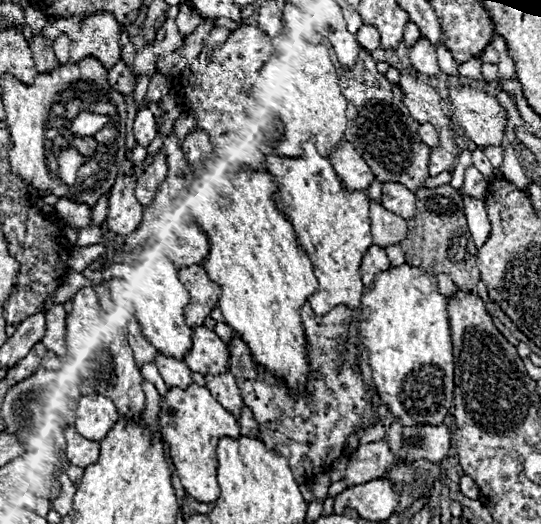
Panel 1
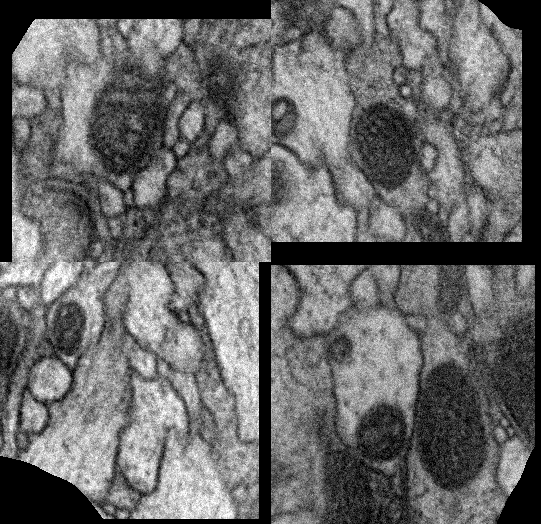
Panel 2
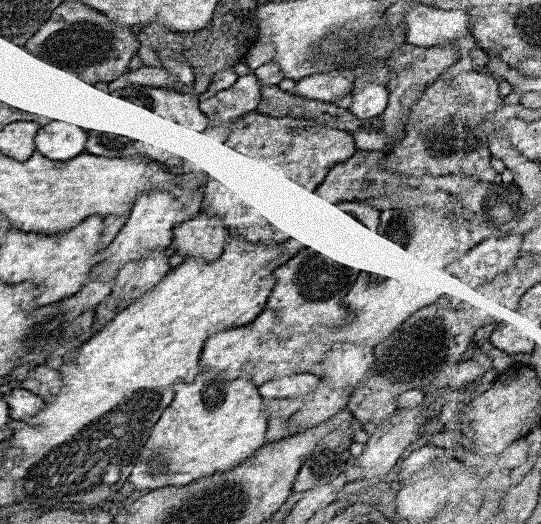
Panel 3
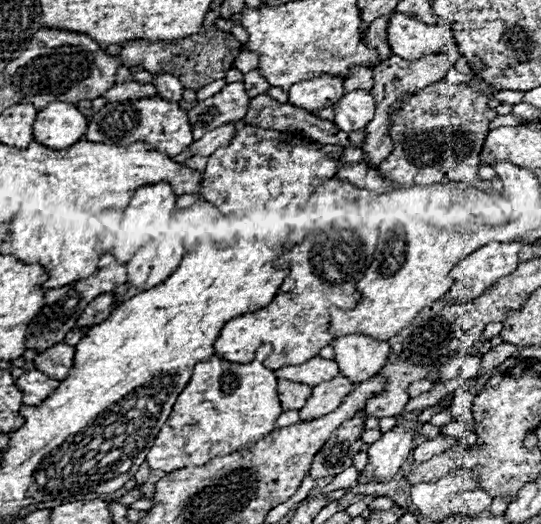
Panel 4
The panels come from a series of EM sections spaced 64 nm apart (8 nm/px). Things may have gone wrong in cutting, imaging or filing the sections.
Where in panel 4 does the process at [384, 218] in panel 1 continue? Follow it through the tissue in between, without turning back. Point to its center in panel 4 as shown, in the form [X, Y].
[292, 396]

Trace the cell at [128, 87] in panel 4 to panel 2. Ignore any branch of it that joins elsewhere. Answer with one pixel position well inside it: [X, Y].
[65, 271]

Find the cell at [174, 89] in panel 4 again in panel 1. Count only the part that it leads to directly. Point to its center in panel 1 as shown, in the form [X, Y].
[15, 348]

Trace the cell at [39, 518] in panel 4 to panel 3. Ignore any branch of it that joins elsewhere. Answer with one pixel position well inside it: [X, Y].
[20, 519]

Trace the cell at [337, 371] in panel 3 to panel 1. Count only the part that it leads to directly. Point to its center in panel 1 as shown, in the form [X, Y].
[351, 167]

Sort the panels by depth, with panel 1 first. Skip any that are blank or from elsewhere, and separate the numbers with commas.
1, 2, 3, 4

